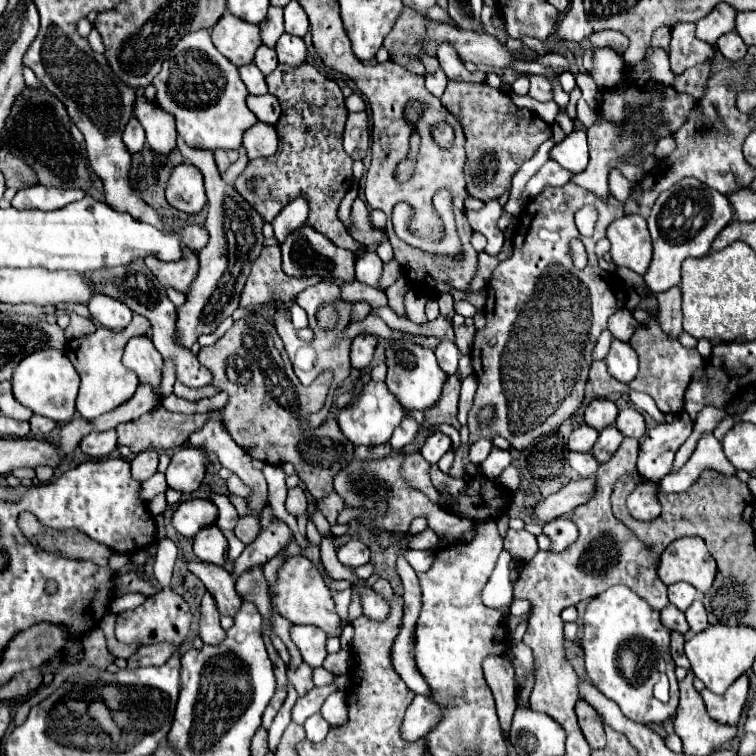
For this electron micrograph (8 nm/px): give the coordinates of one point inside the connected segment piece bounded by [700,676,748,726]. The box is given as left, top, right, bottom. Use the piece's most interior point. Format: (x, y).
(726, 709)

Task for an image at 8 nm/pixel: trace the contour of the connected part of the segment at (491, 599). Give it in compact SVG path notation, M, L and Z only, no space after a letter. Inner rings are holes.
M502 550L498 564L496 564L496 570L492 572L492 576L482 592L482 600L486 606L500 608L500 606L506 606L512 602L512 584L508 578L508 564L510 564L508 552Z

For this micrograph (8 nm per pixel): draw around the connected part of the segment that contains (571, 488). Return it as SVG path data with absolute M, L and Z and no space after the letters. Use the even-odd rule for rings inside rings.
M582 478L582 480L566 484L556 494L542 498L534 506L532 518L538 520L540 524L546 524L546 522L552 522L564 514L570 514L576 506L586 504L592 498L592 484L594 484L592 478Z

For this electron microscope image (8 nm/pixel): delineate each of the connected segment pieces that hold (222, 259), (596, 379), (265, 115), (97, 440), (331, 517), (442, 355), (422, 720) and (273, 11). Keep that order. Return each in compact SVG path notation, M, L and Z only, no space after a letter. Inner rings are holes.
M178 136L178 150L190 164L194 164L202 172L206 184L206 196L208 196L208 218L204 224L204 228L208 230L208 244L198 252L200 270L190 290L186 292L186 302L176 310L178 312L176 342L182 348L190 348L200 334L212 334L218 328L218 324L222 324L238 308L240 292L246 284L250 266L262 252L264 220L236 192L232 184L222 182L210 150L192 148L180 136Z
M594 362L590 366L590 382L594 386L594 394L596 396L610 396L610 394L629 394L630 388L622 382L618 382L616 378L612 378L606 370L604 362Z
M272 94L248 96L248 108L264 124L276 124L276 120L280 118L280 104Z
M106 430L106 432L90 432L88 436L82 438L80 442L80 450L92 458L104 458L108 456L112 450L116 450L116 432L114 430Z
M336 492L328 494L326 498L314 500L314 504L316 504L316 508L326 516L326 520L328 520L330 524L336 522L336 516L342 512L342 506L344 506L344 502L340 500L340 496L336 496Z
M440 342L436 348L436 358L440 368L446 372L446 376L456 374L458 368L458 360L460 360L460 352L452 342Z
M414 696L400 726L400 736L406 742L414 742L420 736L426 736L428 728L432 728L432 724L438 722L440 722L440 708L436 708L436 704L432 704L432 700L426 696Z
M270 6L268 8L268 14L266 18L262 20L260 24L260 36L262 36L262 42L270 48L276 46L278 38L284 34L284 18L282 18L282 8L276 8L276 6Z

